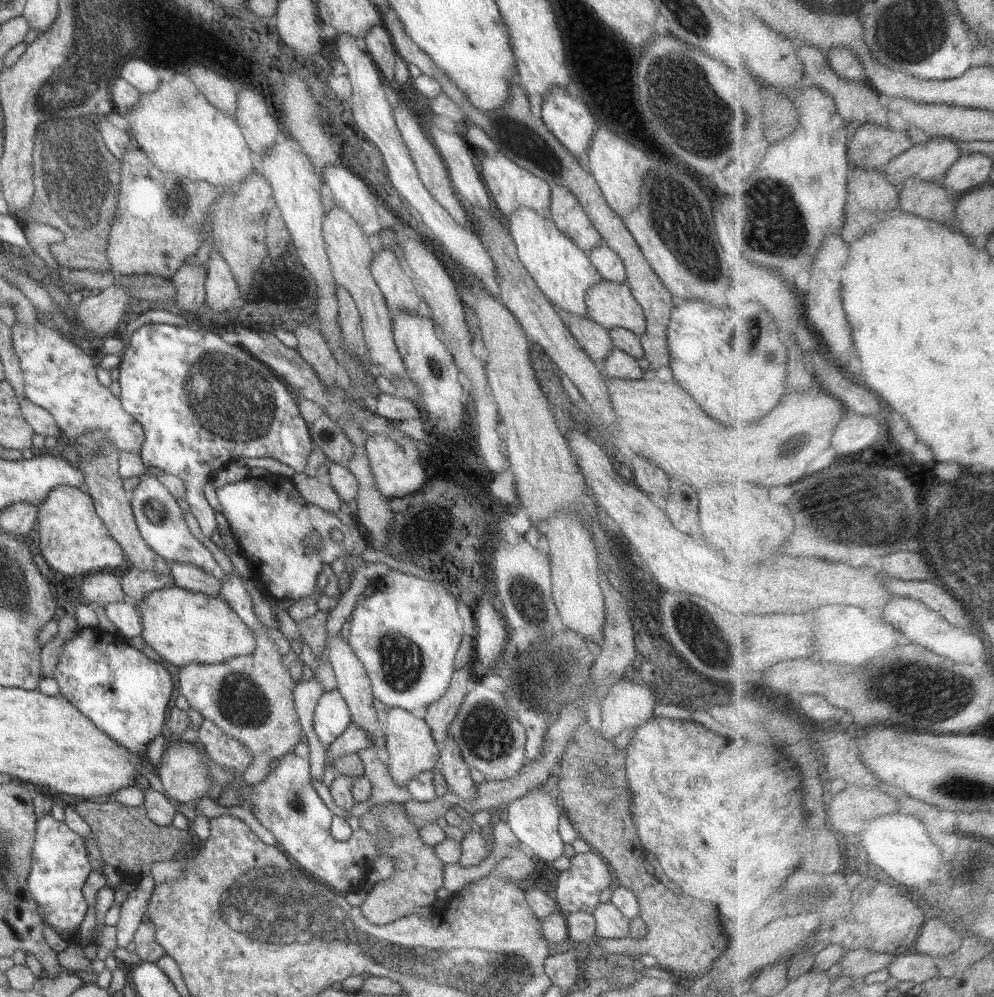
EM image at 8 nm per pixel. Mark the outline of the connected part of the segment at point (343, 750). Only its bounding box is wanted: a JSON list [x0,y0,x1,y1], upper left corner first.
[326,723,372,766]

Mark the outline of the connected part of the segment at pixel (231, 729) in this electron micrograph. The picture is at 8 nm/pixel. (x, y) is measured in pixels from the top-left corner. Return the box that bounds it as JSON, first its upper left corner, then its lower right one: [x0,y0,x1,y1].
[178,629,303,784]

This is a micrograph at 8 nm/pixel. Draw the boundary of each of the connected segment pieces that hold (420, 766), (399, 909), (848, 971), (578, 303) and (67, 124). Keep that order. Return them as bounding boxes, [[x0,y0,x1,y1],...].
[[386,707,439,788],[359,803,445,925],[841,949,897,978],[503,205,603,317],[20,118,120,272]]

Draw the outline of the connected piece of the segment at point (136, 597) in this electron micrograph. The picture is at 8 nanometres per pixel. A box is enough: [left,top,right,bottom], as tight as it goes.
[121,568,174,605]

